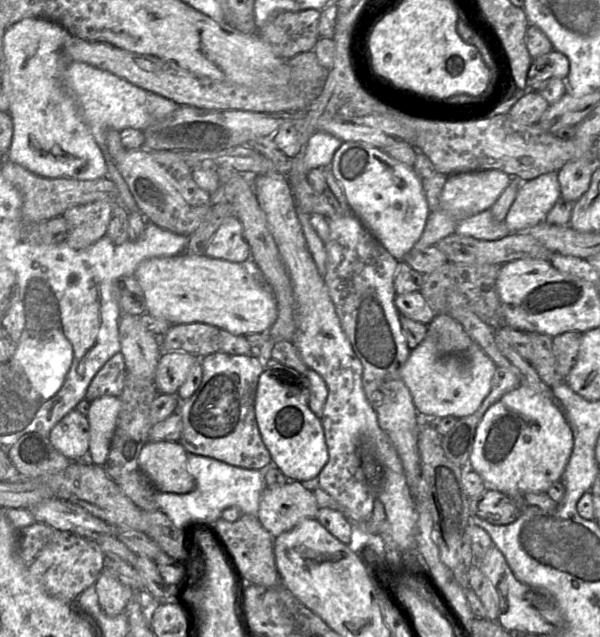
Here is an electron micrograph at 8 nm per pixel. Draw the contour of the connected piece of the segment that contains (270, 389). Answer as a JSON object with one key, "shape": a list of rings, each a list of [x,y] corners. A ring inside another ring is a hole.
{"shape":[[[264,368],[259,377],[254,407],[262,441],[270,453],[271,461],[282,474],[287,479],[300,483],[317,479],[329,459],[321,419],[313,413],[309,406],[301,403],[293,391],[283,383],[277,372],[270,368]]]}

